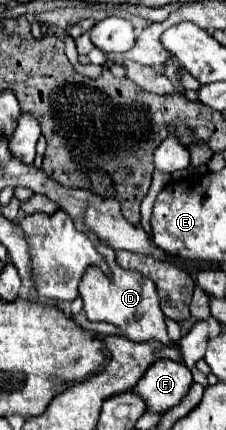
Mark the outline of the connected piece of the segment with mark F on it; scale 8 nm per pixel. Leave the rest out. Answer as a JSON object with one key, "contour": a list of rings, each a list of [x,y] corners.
{"contour":[[[158,360],[146,370],[132,390],[146,402],[148,412],[162,414],[186,396],[190,384],[192,374],[184,364],[174,360]]]}

